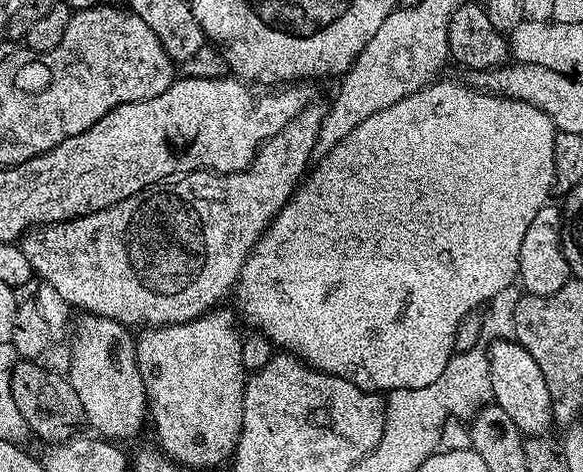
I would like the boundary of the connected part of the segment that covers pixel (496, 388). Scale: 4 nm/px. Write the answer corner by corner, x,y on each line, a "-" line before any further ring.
514,339
493,342
491,349
486,350
486,355
489,359
491,395
494,404
499,405
501,411
505,411
505,415
509,415
509,419
513,419
513,423
517,423
517,427
524,435
546,434
548,432
547,428
552,428
553,425
549,387
545,387
545,375
541,375
541,367
537,367
533,355
529,355
529,351
525,351
525,347
521,347
518,341

